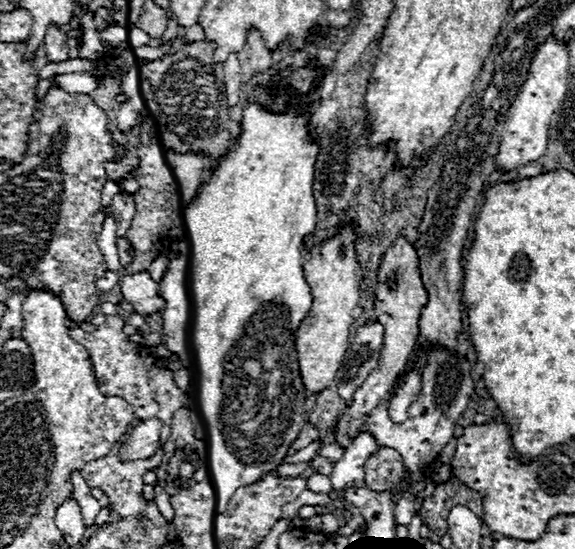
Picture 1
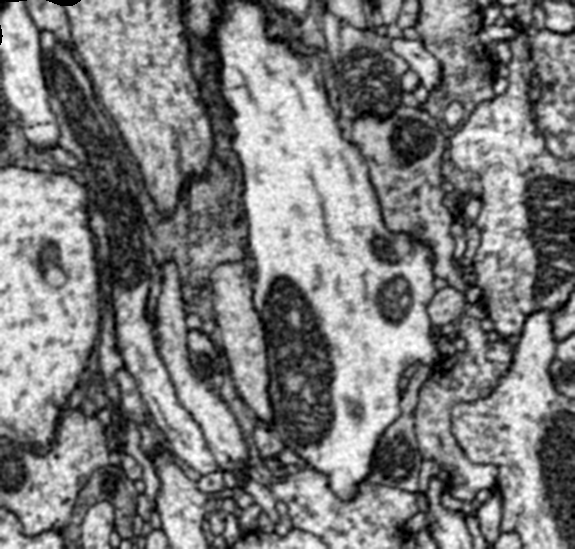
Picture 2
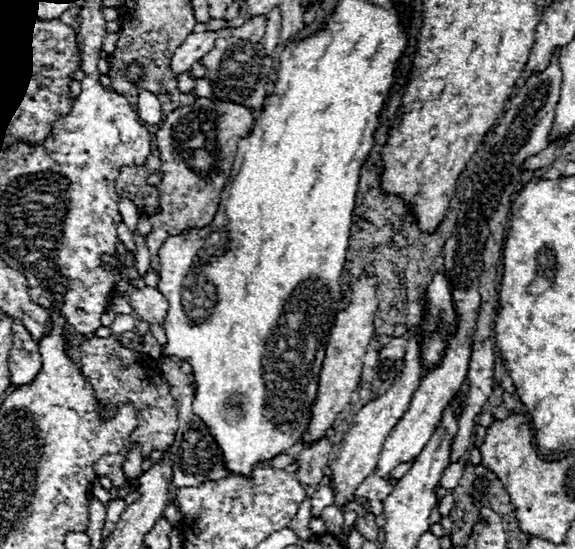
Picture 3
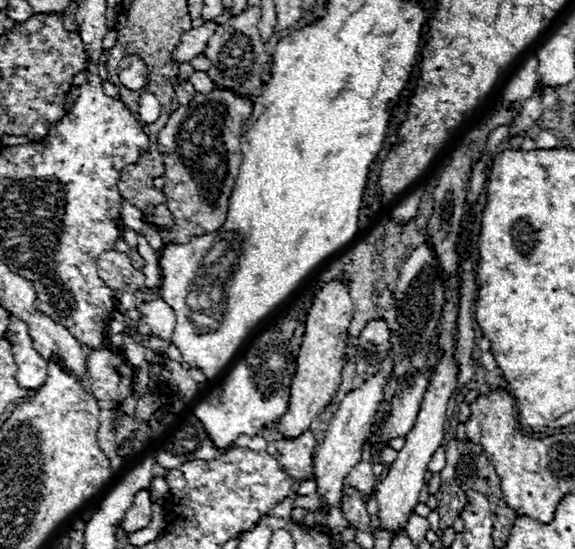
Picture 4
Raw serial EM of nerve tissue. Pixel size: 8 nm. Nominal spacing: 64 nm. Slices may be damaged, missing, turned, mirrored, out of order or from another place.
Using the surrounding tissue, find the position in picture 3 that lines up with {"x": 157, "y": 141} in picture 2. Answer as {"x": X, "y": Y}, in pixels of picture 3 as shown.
{"x": 443, "y": 146}

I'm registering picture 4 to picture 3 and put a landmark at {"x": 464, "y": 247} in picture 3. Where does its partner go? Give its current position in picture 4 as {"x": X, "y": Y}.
{"x": 441, "y": 224}

